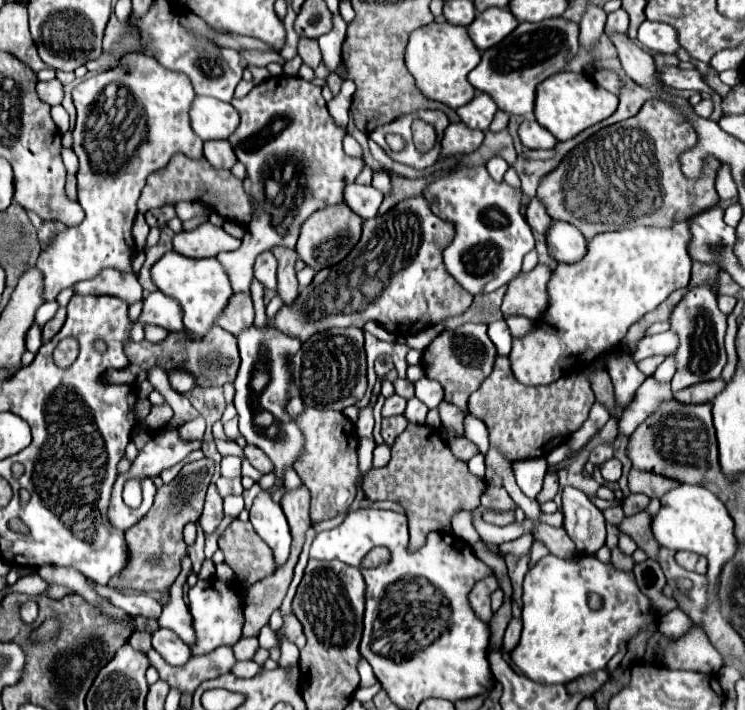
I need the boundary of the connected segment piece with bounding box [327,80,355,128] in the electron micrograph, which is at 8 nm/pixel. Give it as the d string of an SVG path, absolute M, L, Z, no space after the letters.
M345 80L343 86L341 86L341 90L339 90L339 94L337 94L331 102L327 102L329 114L331 114L331 116L337 120L337 124L343 126L343 128L347 126L347 120L349 120L349 106L351 106L353 90L355 90L353 82Z

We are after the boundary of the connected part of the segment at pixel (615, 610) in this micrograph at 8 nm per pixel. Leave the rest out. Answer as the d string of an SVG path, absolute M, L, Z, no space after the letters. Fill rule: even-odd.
M553 554L541 558L523 580L523 634L511 660L531 680L541 684L567 684L579 676L597 672L617 654L619 642L633 638L649 620L653 620L653 608L645 594L635 584L633 572L619 572L613 564L603 564L597 556L579 554L575 560L561 560ZM597 592L603 598L601 610L587 606L587 594Z

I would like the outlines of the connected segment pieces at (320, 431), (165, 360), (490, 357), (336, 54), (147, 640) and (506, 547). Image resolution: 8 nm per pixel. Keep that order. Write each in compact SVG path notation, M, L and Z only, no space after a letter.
M305 408L305 412L295 422L305 434L305 452L297 462L297 474L311 492L313 524L349 512L349 506L357 494L357 480L361 478L355 424L349 422L341 412L319 408Z
M213 326L201 340L191 338L187 332L181 332L181 336L177 336L177 332L169 332L169 336L159 344L151 344L147 340L129 342L125 346L125 354L129 356L131 364L137 364L147 374L153 364L159 364L159 368L165 372L169 372L171 368L185 368L185 372L193 372L193 376L197 376L199 388L223 386L227 382L233 382L239 370L237 338L219 326Z
M463 324L455 330L441 332L425 350L421 366L427 378L437 380L445 390L445 400L459 406L463 412L467 410L467 398L475 392L481 382L491 374L497 350L495 344L487 336L485 324Z
M335 14L331 32L319 38L319 46L323 52L323 64L327 66L331 74L335 74L337 66L341 64L341 44L345 40L345 30L347 30L347 22L339 14Z
M134 632L129 638L129 643L137 652L146 654L152 648L151 637L147 632Z
M526 534L519 537L517 540L503 543L499 546L501 553L505 556L508 553L515 555L524 555L531 548L533 542L532 534Z

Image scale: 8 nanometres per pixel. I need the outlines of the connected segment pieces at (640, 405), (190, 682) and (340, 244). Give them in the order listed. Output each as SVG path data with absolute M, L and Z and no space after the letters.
M653 376L647 378L637 394L635 394L635 400L633 404L623 412L621 420L619 420L619 434L625 434L625 436L631 436L633 430L651 414L657 410L657 406L665 400L671 400L673 393L669 384L661 384L657 382Z
M231 646L215 648L207 656L195 656L185 666L179 666L179 668L169 666L155 650L151 650L147 656L151 664L157 668L161 680L165 680L171 688L177 688L181 694L193 694L203 680L227 674L235 664Z
M335 204L335 206L325 206L323 210L315 212L301 228L301 236L297 240L297 254L299 258L313 268L315 272L319 272L321 268L329 268L333 264L339 264L351 250L353 246L359 242L361 238L361 218L345 208L345 204Z

